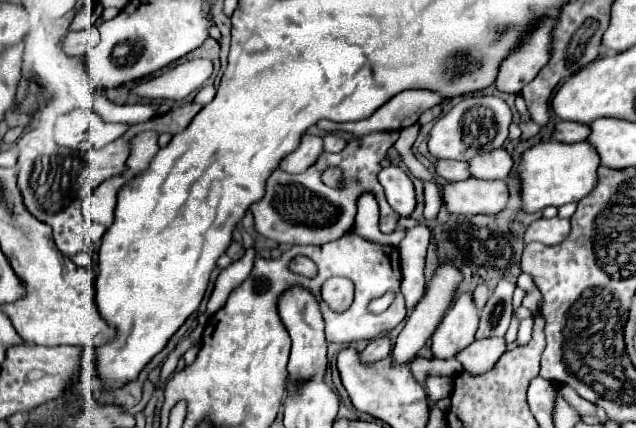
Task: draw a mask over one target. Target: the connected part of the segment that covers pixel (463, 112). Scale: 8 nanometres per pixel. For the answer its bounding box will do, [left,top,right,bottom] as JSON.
[428,96,512,160]

